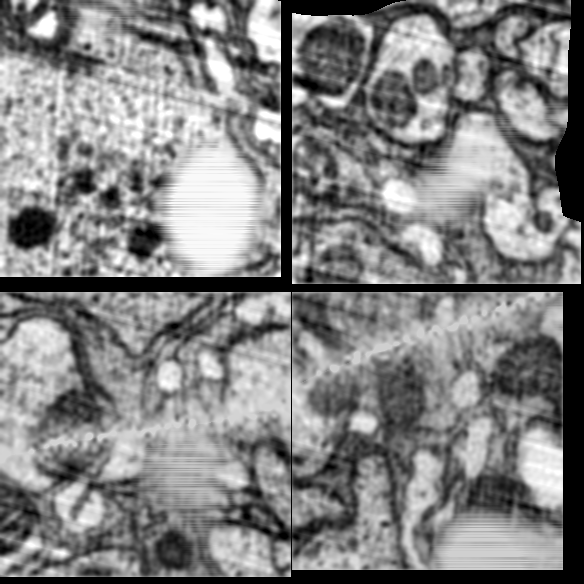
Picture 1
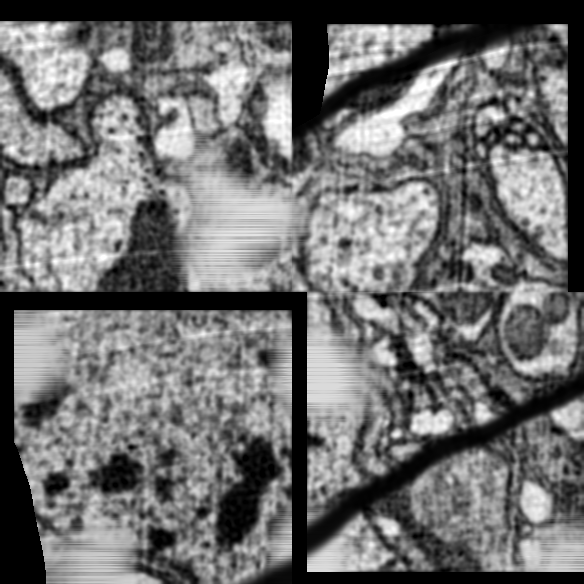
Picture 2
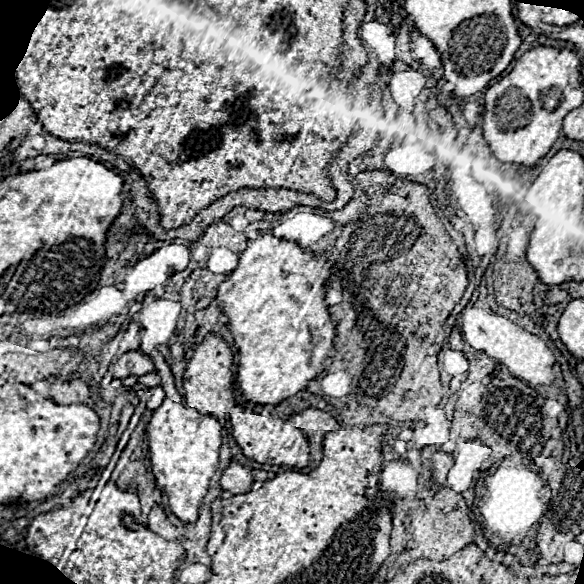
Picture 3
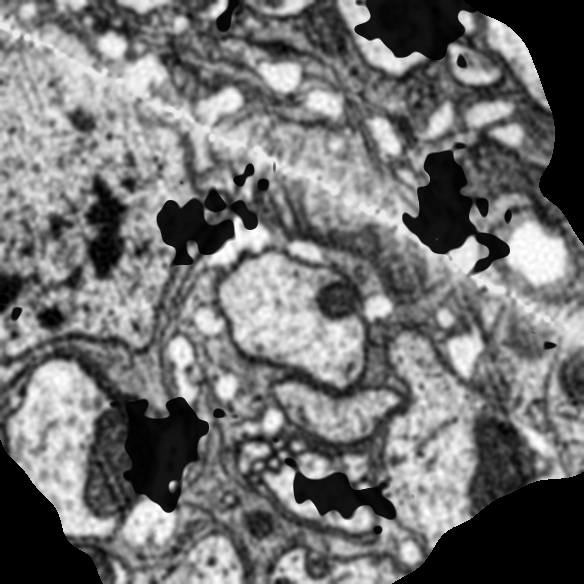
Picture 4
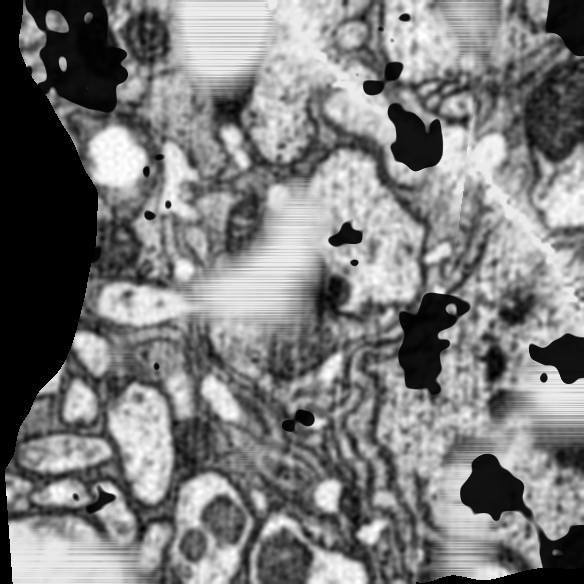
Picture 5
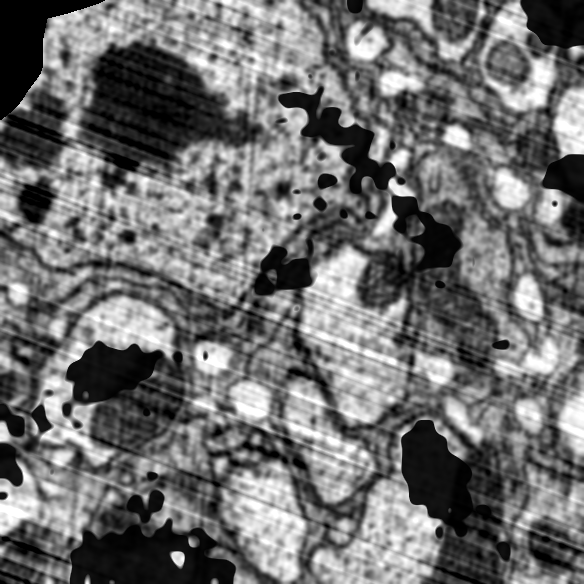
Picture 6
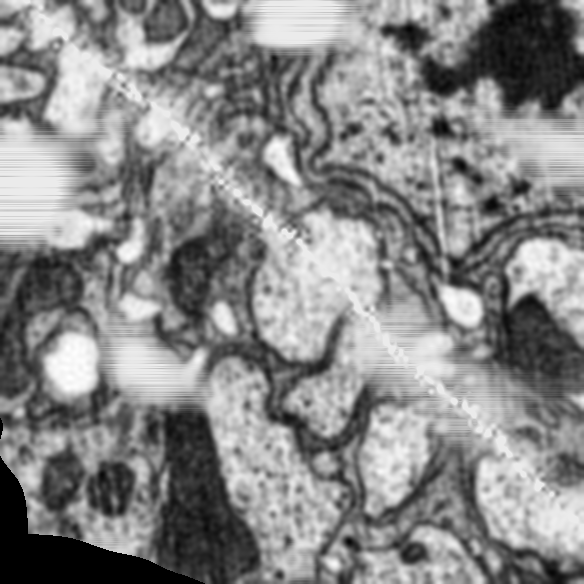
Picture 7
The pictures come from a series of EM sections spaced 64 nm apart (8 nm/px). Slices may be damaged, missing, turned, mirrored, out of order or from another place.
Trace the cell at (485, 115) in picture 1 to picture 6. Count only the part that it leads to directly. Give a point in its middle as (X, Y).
(577, 118)

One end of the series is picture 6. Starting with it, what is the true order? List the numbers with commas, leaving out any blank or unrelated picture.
6, 7, 5, 3, 2, 4, 1

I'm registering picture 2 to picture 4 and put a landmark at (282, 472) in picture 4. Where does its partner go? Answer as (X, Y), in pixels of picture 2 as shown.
(515, 161)

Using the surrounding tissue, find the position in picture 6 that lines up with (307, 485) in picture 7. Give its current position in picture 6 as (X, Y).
(358, 551)

